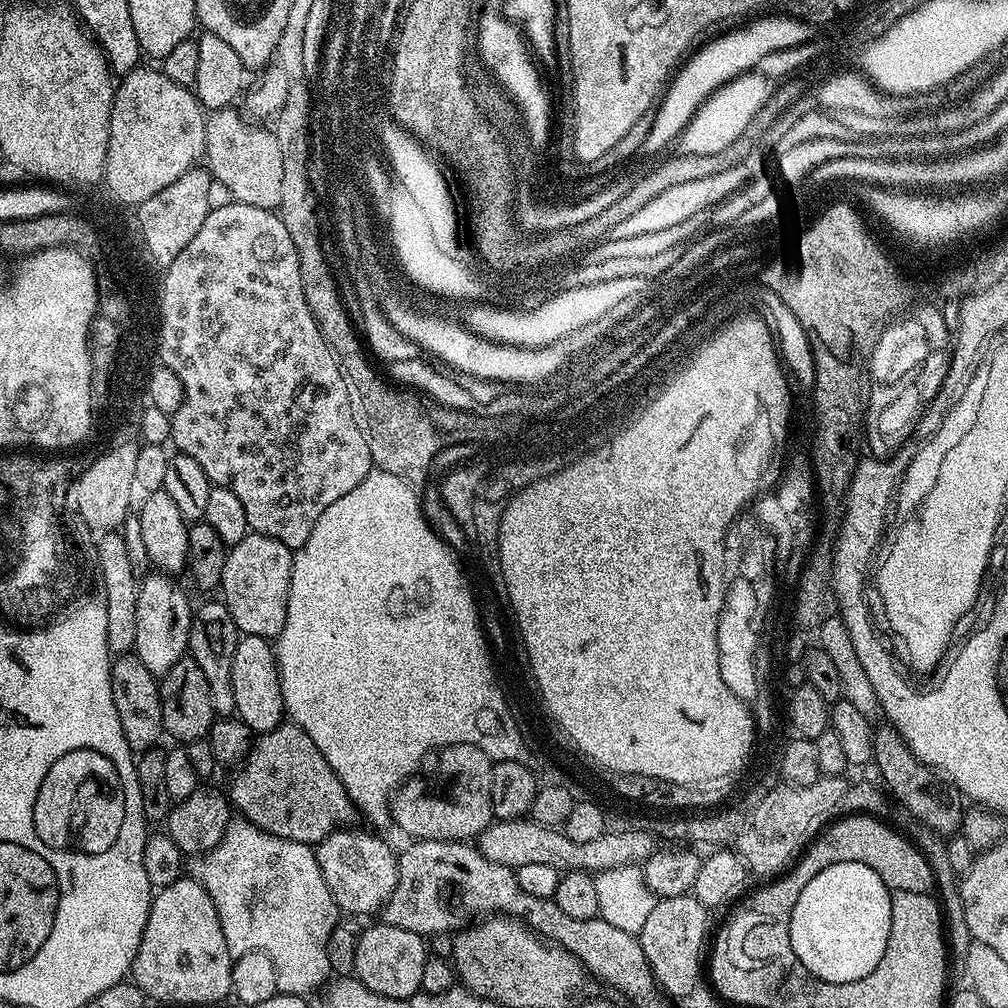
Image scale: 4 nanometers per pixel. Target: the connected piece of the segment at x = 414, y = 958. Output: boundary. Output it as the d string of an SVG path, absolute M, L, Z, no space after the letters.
M377 922L363 929L358 938L358 950L354 954L354 976L360 980L374 994L382 994L386 998L410 998L425 987L424 971L428 968L430 961L430 948L425 937L414 934L410 930L402 930L398 926L390 926L383 922Z

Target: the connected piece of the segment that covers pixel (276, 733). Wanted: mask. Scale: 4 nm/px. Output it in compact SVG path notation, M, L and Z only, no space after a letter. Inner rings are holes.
M281 722L274 730L259 733L252 749L233 772L236 773L233 774L228 788L226 787L231 807L243 819L278 838L317 846L330 833L336 829L347 829L353 823L351 820L357 819L356 804L348 796L346 786L342 786L340 776L334 774L330 762L322 758L322 750L314 746L314 738L310 738L306 730L291 722Z

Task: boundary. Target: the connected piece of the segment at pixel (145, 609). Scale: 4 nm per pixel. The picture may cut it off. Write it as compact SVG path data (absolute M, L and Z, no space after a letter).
M152 570L140 580L138 590L138 638L134 655L157 678L167 674L174 662L189 655L188 639L194 608L188 605L187 594L172 580L175 579L171 575Z

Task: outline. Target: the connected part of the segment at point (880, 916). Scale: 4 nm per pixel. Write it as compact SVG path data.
M838 862L831 866L830 869L817 872L811 883L807 884L803 898L798 900L798 918L792 920L792 933L788 937L794 946L794 954L798 954L802 966L806 966L808 972L826 982L845 984L846 982L854 982L858 978L866 978L866 974L870 974L870 970L874 970L874 966L878 966L878 962L882 962L882 954L886 950L886 942L890 938L890 906L892 905L892 898L893 893L882 882L882 878L878 878L878 874L874 874L874 870L870 870L870 866L862 866L862 862Z

